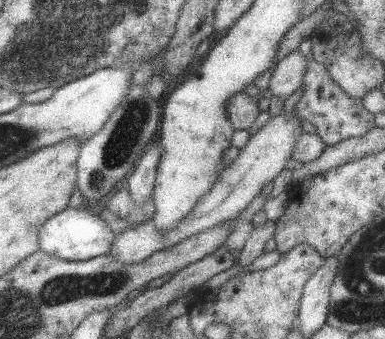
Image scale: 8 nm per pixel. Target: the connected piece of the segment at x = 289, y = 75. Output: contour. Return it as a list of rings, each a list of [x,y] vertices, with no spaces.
[[[298,50],[288,54],[276,65],[269,83],[272,95],[284,100],[300,89],[307,71],[308,58]]]

